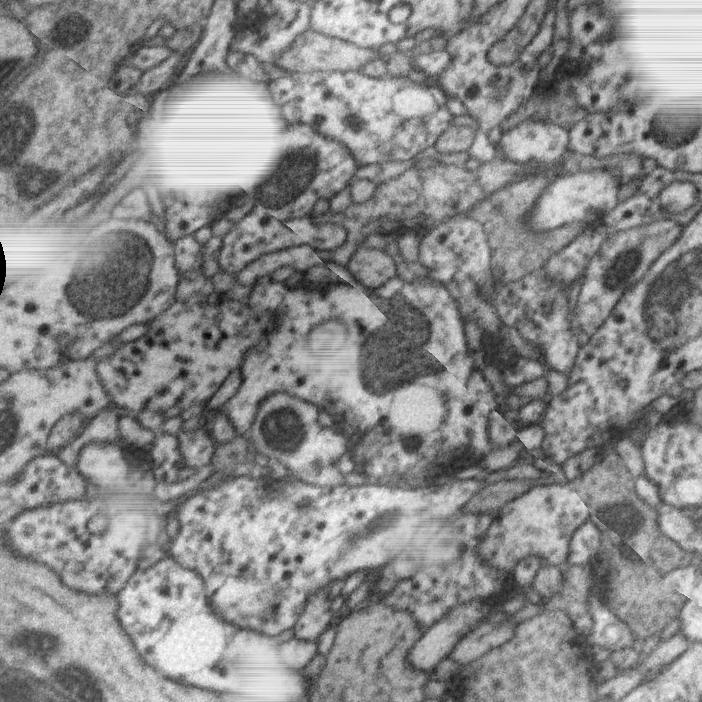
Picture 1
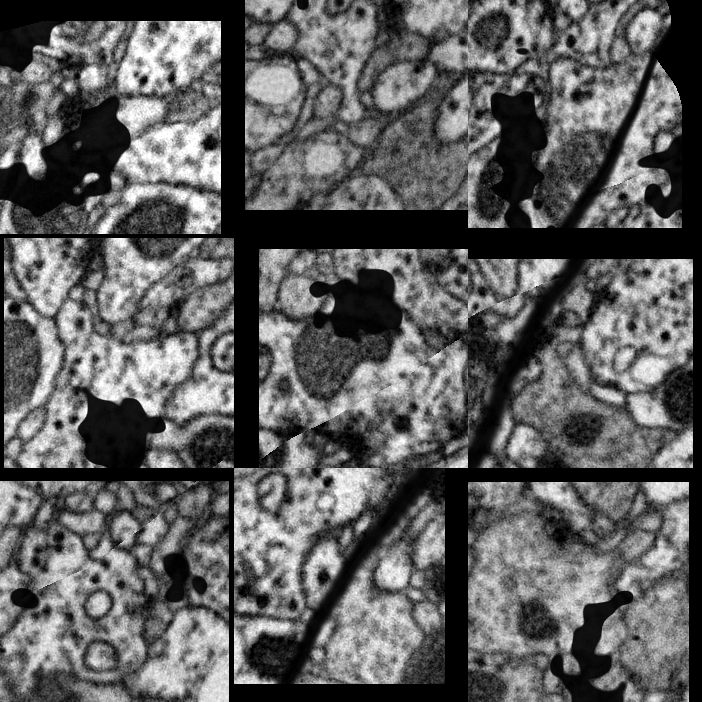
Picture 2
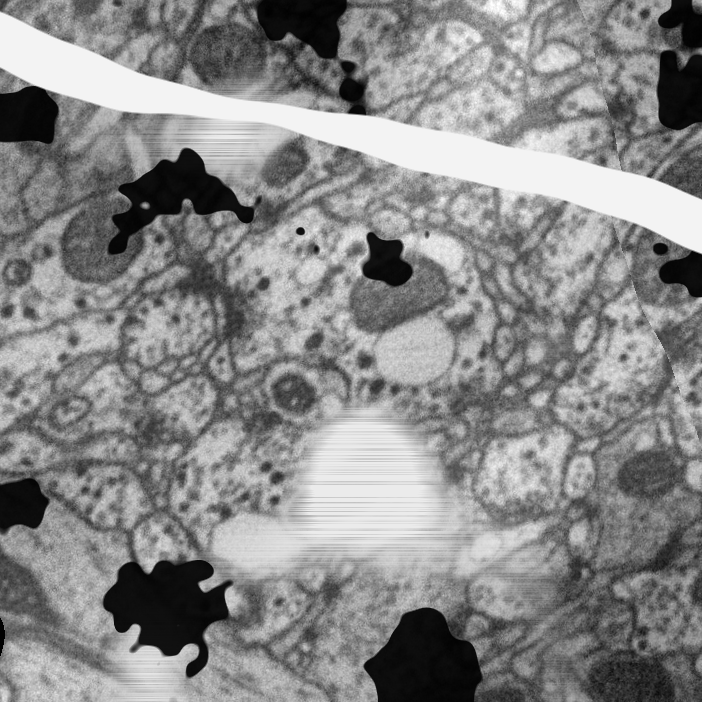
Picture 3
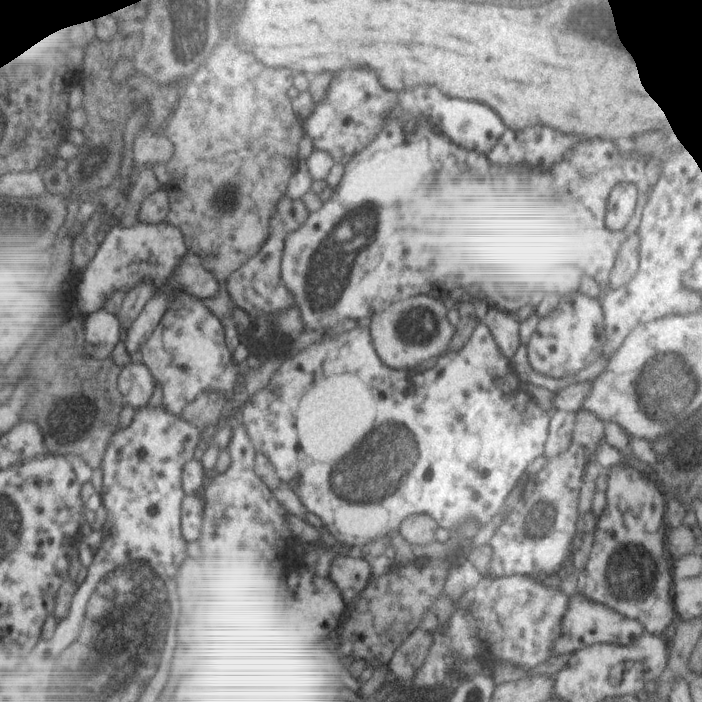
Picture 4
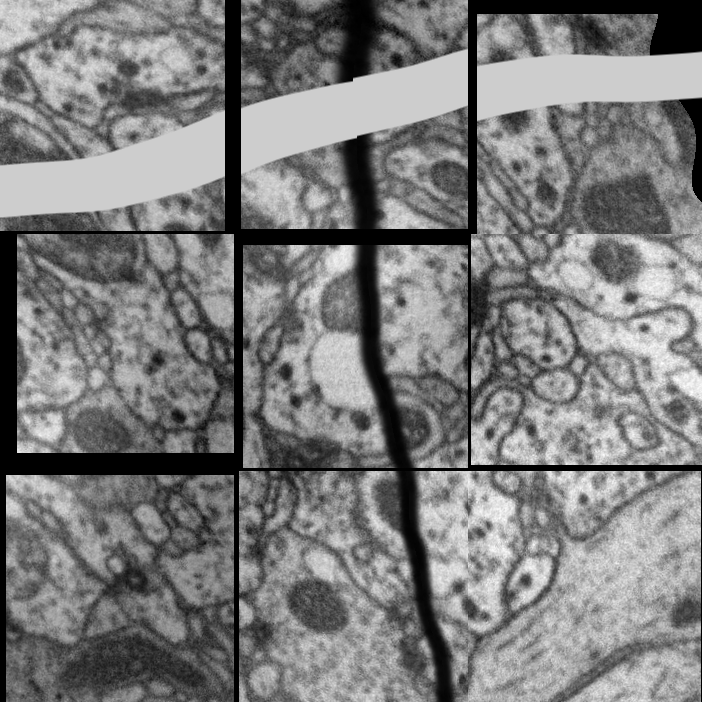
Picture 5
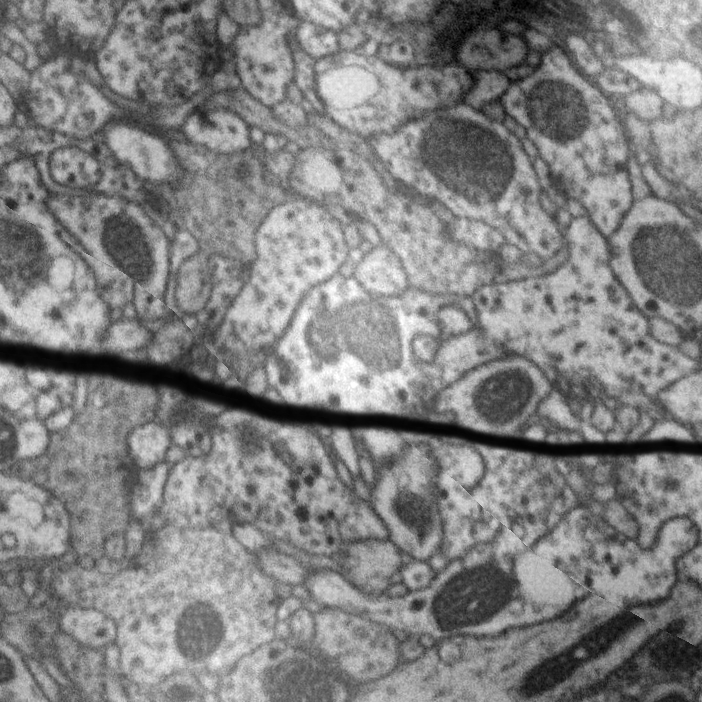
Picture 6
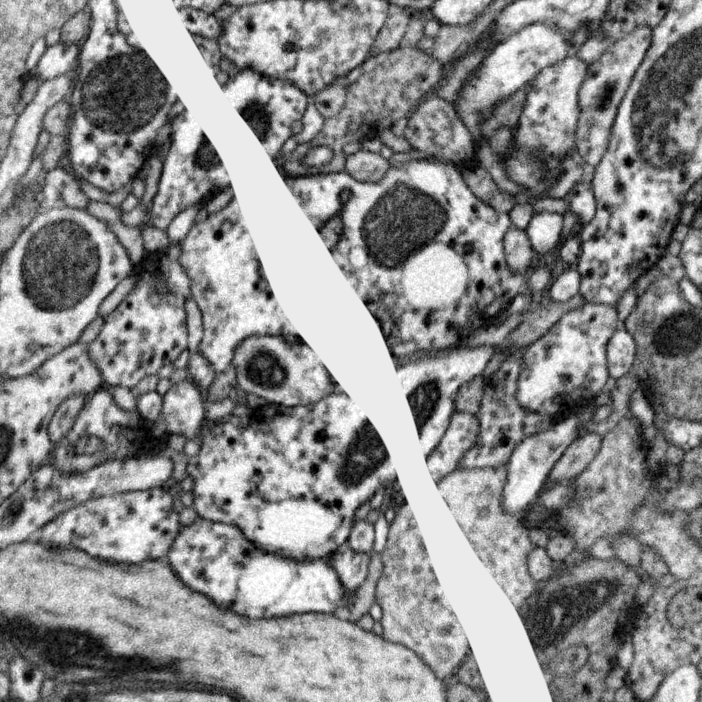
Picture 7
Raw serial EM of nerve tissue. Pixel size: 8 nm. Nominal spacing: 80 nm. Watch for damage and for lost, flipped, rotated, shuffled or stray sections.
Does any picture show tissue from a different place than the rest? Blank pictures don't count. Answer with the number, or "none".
none

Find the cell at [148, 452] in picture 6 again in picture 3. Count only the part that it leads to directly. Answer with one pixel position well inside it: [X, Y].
[581, 475]

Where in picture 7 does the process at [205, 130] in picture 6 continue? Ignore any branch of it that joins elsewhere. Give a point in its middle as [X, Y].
[463, 5]

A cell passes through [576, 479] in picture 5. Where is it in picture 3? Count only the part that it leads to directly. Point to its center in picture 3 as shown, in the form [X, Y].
[188, 408]

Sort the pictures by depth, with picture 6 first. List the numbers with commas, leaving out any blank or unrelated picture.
6, 2, 1, 7, 3, 4, 5

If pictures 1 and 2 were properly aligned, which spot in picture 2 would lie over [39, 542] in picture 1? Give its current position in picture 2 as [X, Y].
[49, 643]

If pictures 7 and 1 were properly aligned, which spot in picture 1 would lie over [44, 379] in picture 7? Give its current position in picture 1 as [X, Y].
[59, 380]

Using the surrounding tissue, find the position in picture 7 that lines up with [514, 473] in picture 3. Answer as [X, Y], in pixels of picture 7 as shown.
[552, 371]

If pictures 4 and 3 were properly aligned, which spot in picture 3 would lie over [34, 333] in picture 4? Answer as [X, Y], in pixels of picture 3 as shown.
[641, 572]

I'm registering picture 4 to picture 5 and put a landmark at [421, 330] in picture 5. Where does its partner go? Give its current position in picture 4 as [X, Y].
[461, 401]

